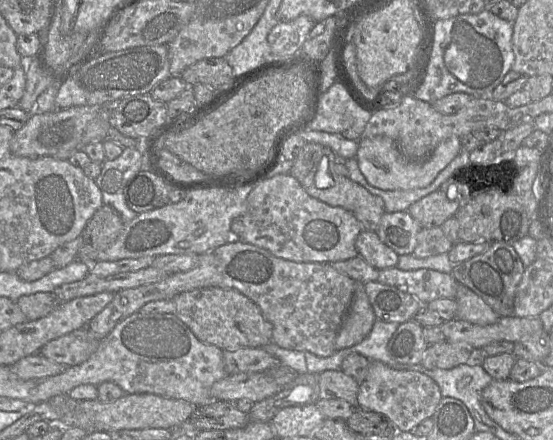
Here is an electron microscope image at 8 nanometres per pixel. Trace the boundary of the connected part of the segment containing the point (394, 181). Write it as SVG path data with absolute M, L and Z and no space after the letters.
M375 136L358 141L356 160L367 182L381 190L412 190L430 185L437 175L458 155L461 149L459 137L451 136L442 141L424 161L411 161L390 138Z

